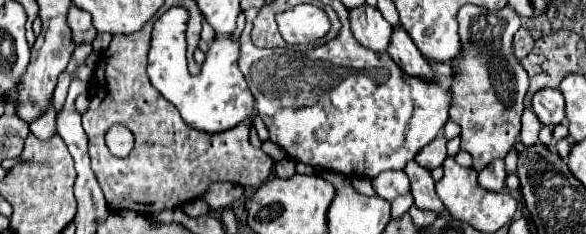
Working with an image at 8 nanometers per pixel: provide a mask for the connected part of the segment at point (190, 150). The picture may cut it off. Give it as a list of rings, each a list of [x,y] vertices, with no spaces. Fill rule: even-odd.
[[[148,20],[138,32],[116,34],[108,50],[102,52],[100,68],[90,80],[90,106],[82,114],[82,124],[90,132],[90,154],[108,208],[112,212],[134,210],[142,216],[156,216],[162,210],[202,198],[214,182],[236,182],[242,186],[260,186],[266,182],[272,174],[274,160],[250,144],[250,126],[238,124],[218,136],[194,132],[182,124],[176,106],[150,84],[146,54],[152,26],[154,20]],[[116,122],[130,128],[136,138],[134,150],[126,158],[114,158],[104,144],[104,132]]]

